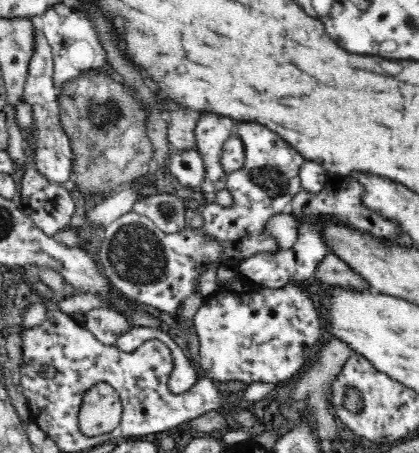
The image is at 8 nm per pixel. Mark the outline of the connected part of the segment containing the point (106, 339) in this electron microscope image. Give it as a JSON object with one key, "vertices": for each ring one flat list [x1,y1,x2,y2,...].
{"vertices":[[95,308,82,315,87,330,92,332,101,344,108,346,116,346,118,338,132,327,126,315,114,309]]}

